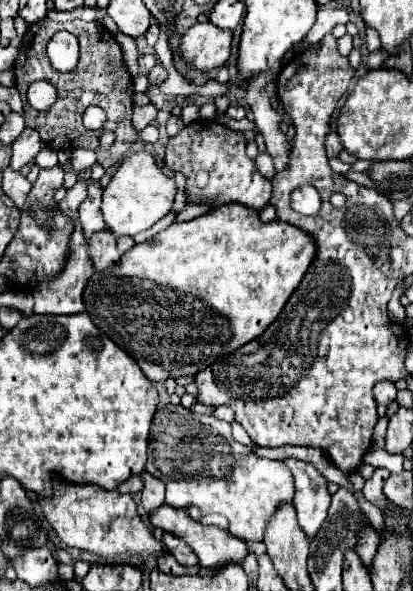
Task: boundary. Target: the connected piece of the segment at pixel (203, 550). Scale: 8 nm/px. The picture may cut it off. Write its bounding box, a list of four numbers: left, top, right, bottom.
[151,505,249,575]

